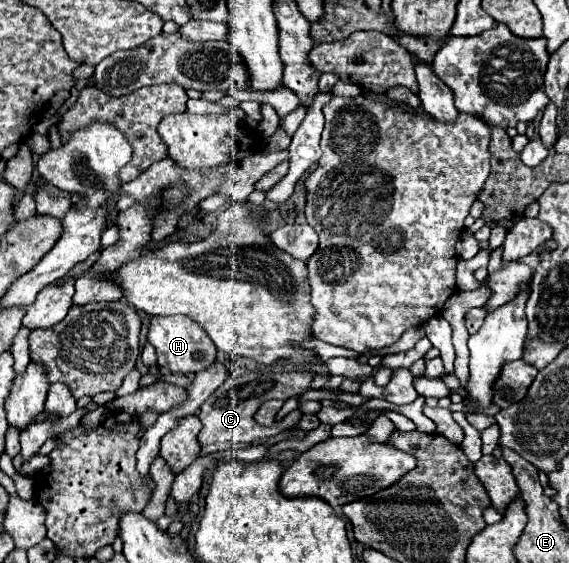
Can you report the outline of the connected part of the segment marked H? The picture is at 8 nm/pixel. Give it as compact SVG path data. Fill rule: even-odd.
M153 316L147 340L155 346L159 366L169 368L173 374L195 374L215 362L215 344L209 340L209 336L205 336L205 330L187 316Z

